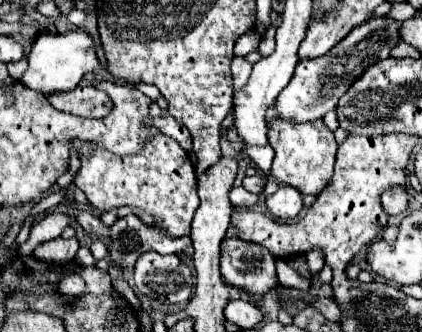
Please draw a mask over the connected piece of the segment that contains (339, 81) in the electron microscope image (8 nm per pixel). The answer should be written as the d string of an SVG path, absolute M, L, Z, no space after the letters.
M374 18L362 26L356 26L328 54L310 58L310 60L300 60L296 64L290 84L278 94L278 98L274 102L278 116L282 120L302 124L302 122L318 120L326 112L334 110L338 106L340 96L350 88L350 84L356 78L362 76L362 72L368 66L390 56L390 50L398 44L398 30L400 30L398 22L392 22L390 18Z

